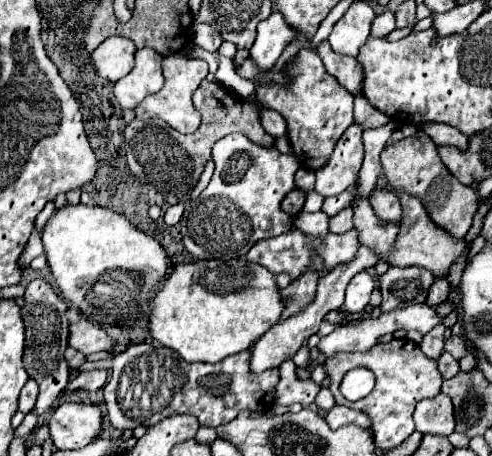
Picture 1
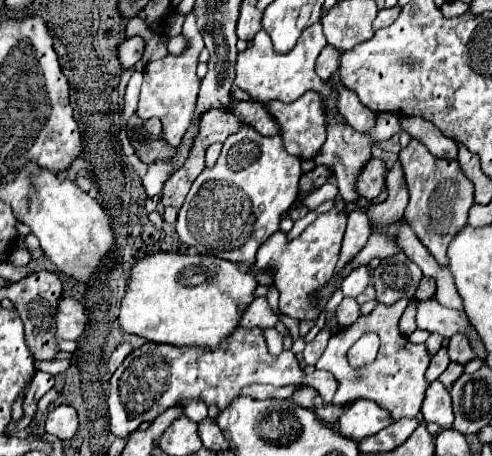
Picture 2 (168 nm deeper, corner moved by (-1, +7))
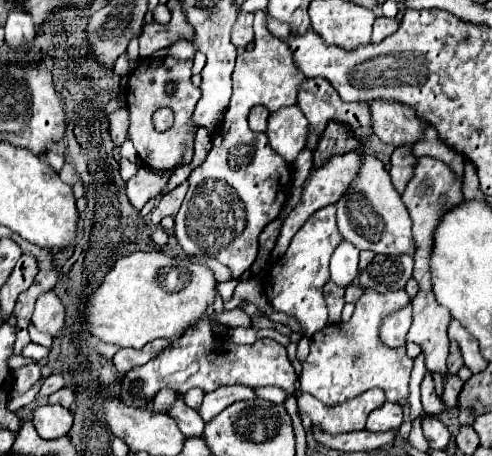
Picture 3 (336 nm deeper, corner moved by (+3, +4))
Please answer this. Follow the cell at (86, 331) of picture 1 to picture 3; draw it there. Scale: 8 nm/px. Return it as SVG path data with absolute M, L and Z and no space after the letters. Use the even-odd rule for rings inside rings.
M46 292L36 300L32 324L44 332L56 338L64 328L64 304L54 292Z

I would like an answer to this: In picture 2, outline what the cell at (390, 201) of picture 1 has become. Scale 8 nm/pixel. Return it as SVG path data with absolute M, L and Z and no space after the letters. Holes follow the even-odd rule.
M370 159L362 167L362 171L360 171L358 179L356 179L356 191L358 191L358 195L364 197L364 199L368 199L368 201L374 201L380 195L380 191L386 187L386 183L384 183L384 171L386 171L384 161Z

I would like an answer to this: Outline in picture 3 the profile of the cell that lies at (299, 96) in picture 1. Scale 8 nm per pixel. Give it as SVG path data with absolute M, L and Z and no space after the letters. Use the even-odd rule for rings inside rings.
M294 104L272 112L268 116L266 136L272 150L276 150L276 154L280 154L288 164L292 164L298 152L302 152L308 142L308 122L300 106Z

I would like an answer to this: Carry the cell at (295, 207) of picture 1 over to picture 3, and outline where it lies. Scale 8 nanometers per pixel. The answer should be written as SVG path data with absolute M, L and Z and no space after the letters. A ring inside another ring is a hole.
M330 122L328 128L324 130L318 148L314 150L314 166L312 170L318 170L326 164L326 160L330 160L332 156L338 154L346 154L350 150L356 150L360 146L360 140L356 140L346 126L338 124L338 122Z

